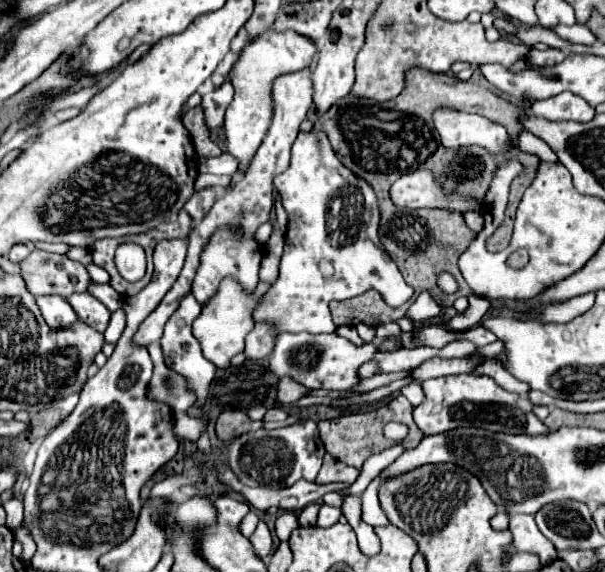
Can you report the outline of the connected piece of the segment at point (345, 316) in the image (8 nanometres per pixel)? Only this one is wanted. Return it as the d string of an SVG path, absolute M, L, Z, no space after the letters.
M357 295L353 299L345 301L331 301L329 303L333 323L339 325L357 325L357 323L367 323L371 327L383 325L397 321L405 315L407 307L399 309L375 309L375 297L371 295Z

